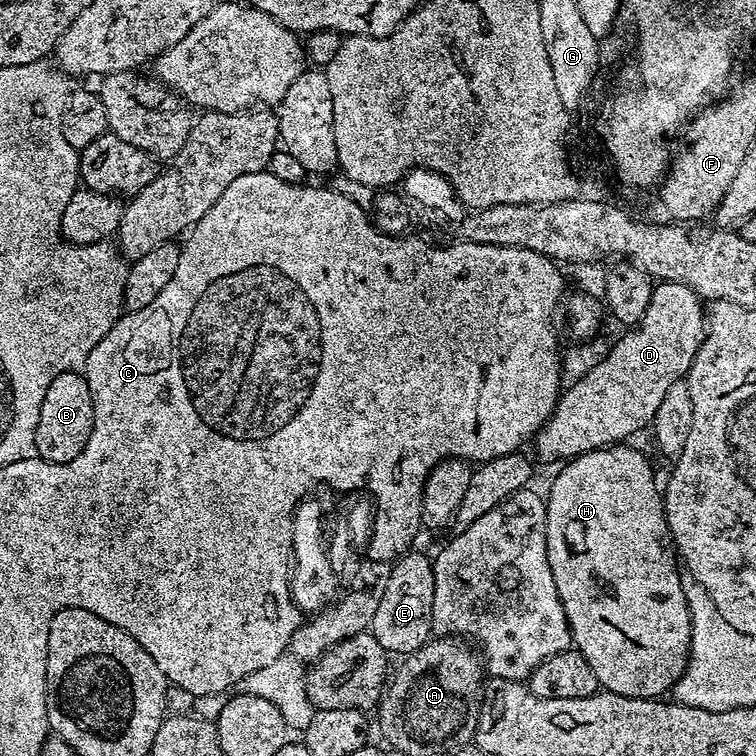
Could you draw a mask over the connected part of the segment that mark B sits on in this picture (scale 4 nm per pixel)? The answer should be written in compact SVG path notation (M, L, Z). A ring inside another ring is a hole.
M83 371L63 372L50 382L50 390L42 398L42 410L36 431L36 456L50 462L70 462L86 450L94 430L94 398Z

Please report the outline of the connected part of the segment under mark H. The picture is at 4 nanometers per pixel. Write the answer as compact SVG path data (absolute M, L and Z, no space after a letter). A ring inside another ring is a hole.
M621 442L618 444L610 444L603 448L595 448L589 452L583 452L581 456L574 456L571 460L567 461L563 465L564 468L556 477L552 480L552 485L549 486L548 492L546 491L546 550L548 551L548 561L550 562L550 570L554 574L554 582L558 586L558 594L562 598L564 603L564 609L566 610L566 618L568 619L568 625L572 631L572 642L575 648L582 653L586 658L586 662L590 662L590 670L594 670L594 674L598 678L600 688L605 692L617 692L623 696L629 694L639 694L647 696L649 698L659 697L661 694L667 693L671 689L675 680L679 676L679 672L684 668L684 661L688 659L688 640L689 640L689 614L688 603L686 602L681 588L681 573L678 571L678 560L674 555L674 549L672 546L672 537L668 535L668 523L666 522L666 514L664 513L664 502L662 499L661 489L656 488L656 480L652 477L652 464L639 452L636 448L631 448L631 443Z

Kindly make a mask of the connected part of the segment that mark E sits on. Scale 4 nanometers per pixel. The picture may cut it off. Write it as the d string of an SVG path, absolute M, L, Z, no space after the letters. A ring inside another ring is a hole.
M409 550L391 565L384 589L379 589L378 610L374 610L371 633L389 654L407 654L428 643L433 635L432 611L434 610L433 561L420 550Z

